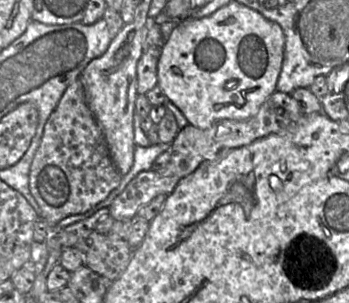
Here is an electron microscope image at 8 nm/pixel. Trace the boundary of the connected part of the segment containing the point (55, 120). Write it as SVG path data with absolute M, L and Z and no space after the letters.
M76 79L47 119L31 164L29 189L41 209L40 219L52 228L69 215L85 213L104 201L121 179L103 132L86 102L83 85Z

